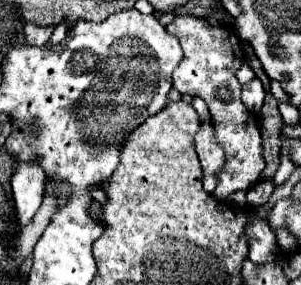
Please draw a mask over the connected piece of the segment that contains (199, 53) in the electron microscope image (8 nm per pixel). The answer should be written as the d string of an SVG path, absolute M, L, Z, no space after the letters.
M176 16L166 30L178 38L184 58L172 74L174 88L182 94L202 98L212 114L216 140L224 148L226 162L218 174L218 184L214 190L214 198L224 201L232 192L252 188L264 170L264 156L262 156L262 140L258 130L258 120L250 120L250 112L242 106L240 90L242 84L236 78L238 68L244 64L244 52L240 50L238 36L224 28L212 26L206 18L198 16Z

